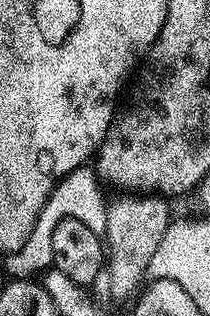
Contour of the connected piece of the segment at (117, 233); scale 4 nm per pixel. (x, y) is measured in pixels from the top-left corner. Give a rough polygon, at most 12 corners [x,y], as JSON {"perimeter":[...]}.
{"perimeter":[[166,197],[105,206],[105,270],[123,298],[145,278],[173,221]]}

